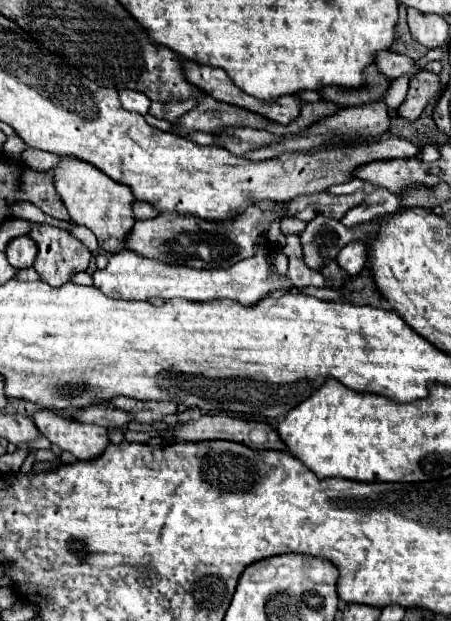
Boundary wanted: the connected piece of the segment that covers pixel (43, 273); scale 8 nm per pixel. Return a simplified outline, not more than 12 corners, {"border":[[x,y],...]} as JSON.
{"border":[[36,225],[34,269],[50,287],[88,269],[92,251],[72,233]]}

